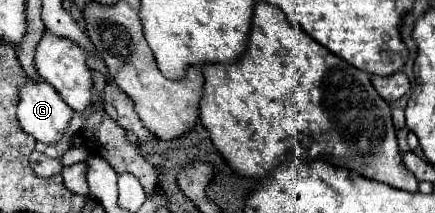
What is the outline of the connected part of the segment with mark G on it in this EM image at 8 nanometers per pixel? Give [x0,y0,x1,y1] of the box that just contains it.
[17,78,73,146]

